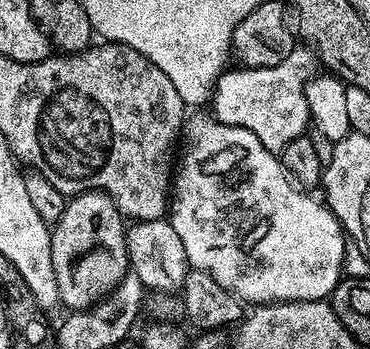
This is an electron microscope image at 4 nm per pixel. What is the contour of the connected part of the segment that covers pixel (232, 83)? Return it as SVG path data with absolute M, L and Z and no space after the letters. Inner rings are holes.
M295 47L276 67L227 68L219 75L212 92L213 120L252 131L264 149L272 155L281 155L284 147L288 147L292 139L303 136L311 124L305 84L315 72L314 65L316 69L316 58L311 50Z

